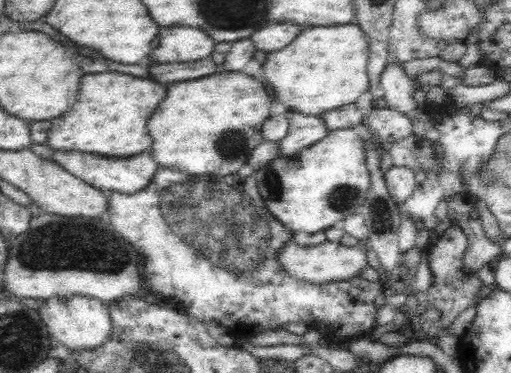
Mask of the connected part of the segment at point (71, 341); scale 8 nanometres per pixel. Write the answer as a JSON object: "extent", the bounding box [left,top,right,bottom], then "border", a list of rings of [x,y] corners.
{"extent":[39,295,112,351],"border":[[[69,295],[67,298],[49,298],[39,310],[44,325],[54,338],[69,351],[82,351],[103,346],[111,336],[112,324],[106,303],[85,295]]]}

